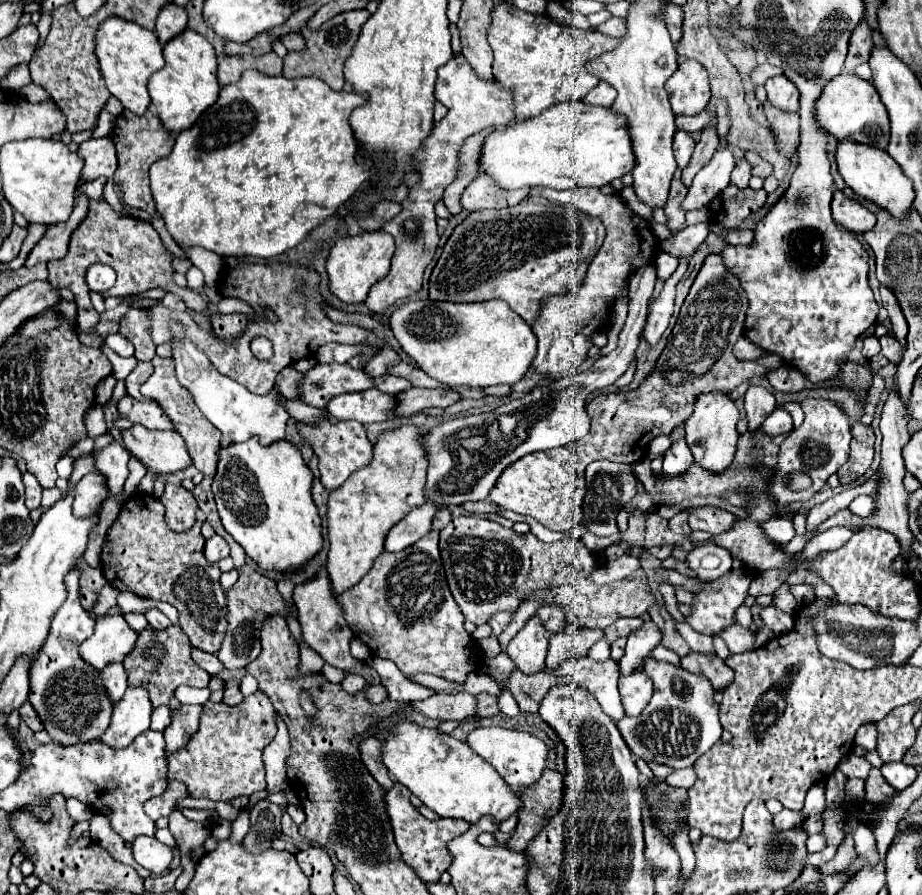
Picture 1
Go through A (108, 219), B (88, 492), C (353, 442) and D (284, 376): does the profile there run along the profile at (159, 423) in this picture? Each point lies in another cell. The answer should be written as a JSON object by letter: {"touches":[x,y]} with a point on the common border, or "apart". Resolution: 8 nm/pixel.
{"A":"apart","B":"apart","C":"apart","D":"apart"}

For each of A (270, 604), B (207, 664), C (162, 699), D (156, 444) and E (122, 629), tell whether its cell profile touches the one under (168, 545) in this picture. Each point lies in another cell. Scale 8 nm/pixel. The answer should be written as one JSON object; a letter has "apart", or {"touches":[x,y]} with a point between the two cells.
{"A":{"touches":[226,621]},"B":{"touches":[204,650]},"C":{"touches":[186,635]},"D":{"touches":[145,493]},"E":"apart"}

